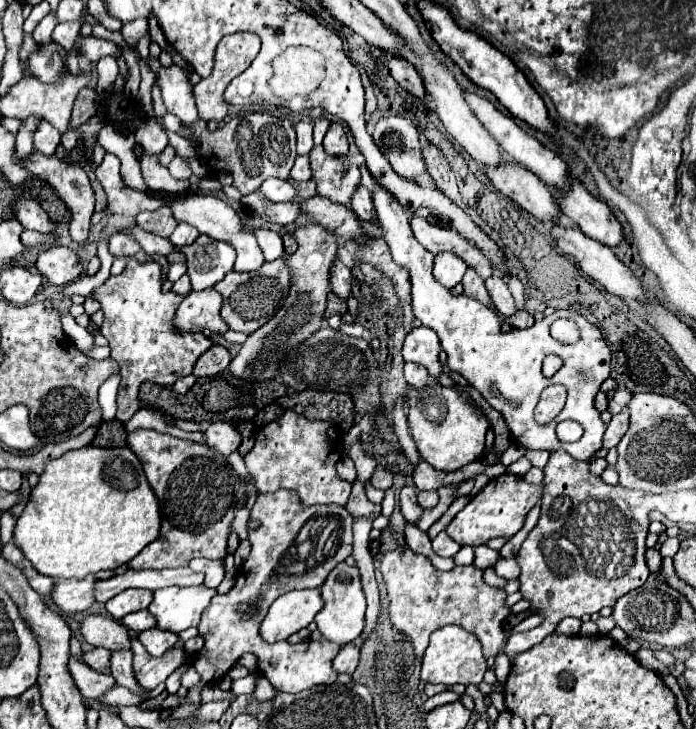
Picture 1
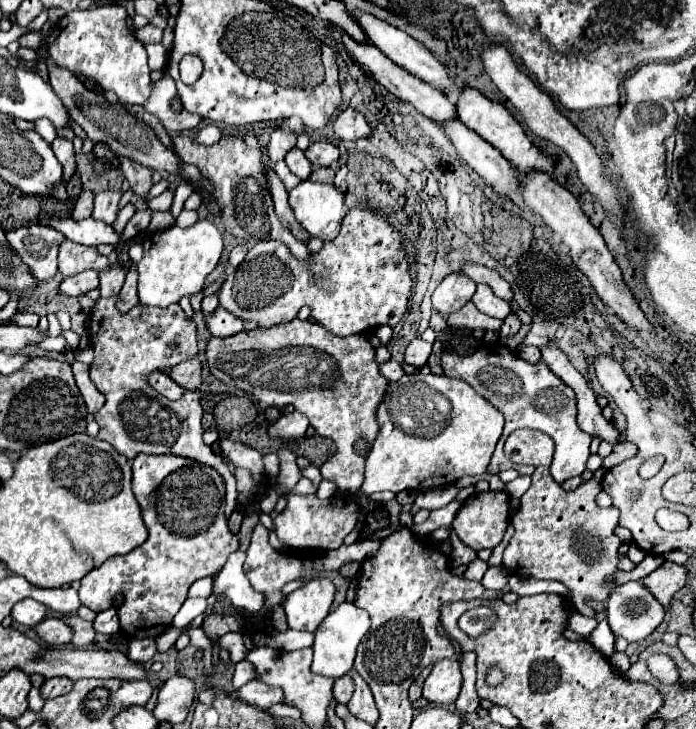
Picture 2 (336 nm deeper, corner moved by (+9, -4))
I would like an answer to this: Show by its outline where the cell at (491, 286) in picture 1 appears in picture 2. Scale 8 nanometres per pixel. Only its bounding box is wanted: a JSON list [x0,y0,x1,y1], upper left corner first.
[472,285,510,319]

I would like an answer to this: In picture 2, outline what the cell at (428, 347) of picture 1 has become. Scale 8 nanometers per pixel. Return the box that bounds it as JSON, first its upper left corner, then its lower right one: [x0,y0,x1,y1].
[404,337,432,367]

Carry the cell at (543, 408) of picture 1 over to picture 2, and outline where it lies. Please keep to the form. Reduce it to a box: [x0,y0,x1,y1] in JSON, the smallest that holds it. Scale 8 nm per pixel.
[502,429,622,617]

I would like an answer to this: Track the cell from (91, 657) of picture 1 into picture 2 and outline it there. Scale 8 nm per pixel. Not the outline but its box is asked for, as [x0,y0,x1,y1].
[40,677,72,699]

